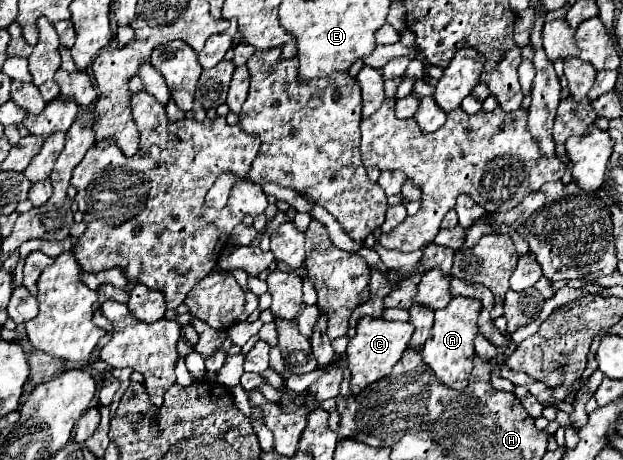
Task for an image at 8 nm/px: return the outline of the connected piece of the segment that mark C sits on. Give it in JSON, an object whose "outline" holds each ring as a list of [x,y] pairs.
{"outline":[[[361,318],[357,334],[349,340],[347,362],[351,370],[351,392],[359,394],[365,386],[389,376],[391,368],[399,362],[405,348],[408,348],[414,327],[409,322],[385,322],[379,318]]]}

